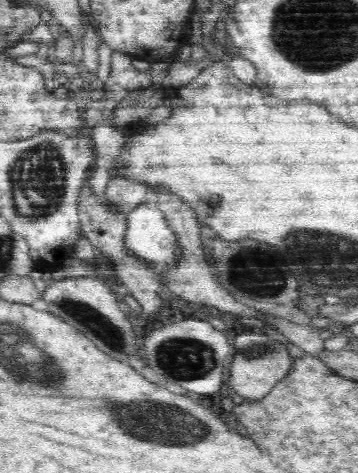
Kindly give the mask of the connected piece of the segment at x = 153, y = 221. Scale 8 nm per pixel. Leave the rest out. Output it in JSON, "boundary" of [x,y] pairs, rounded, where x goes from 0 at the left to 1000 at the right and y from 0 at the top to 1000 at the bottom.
{"boundary":[[[411,427],[377,436],[355,455],[358,478],[349,480],[344,505],[349,529],[383,550],[436,560],[439,569],[458,564],[492,539],[492,499],[483,499],[480,484],[469,482],[458,450],[427,427]]]}

